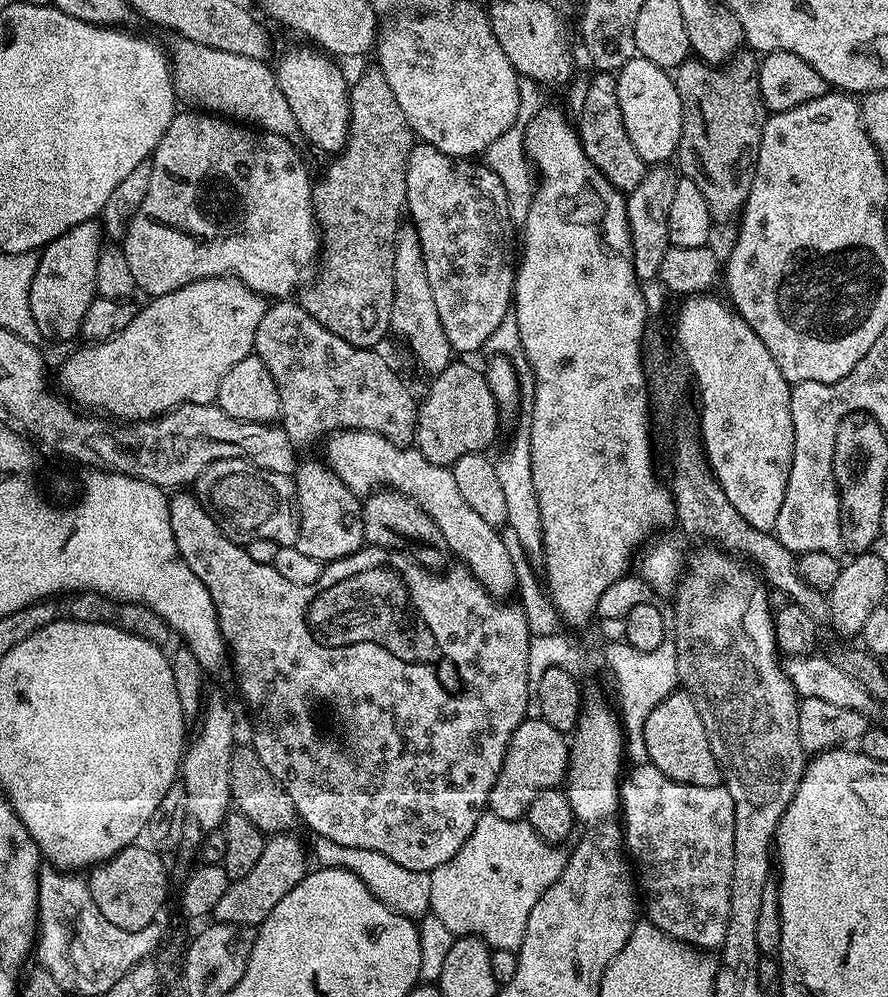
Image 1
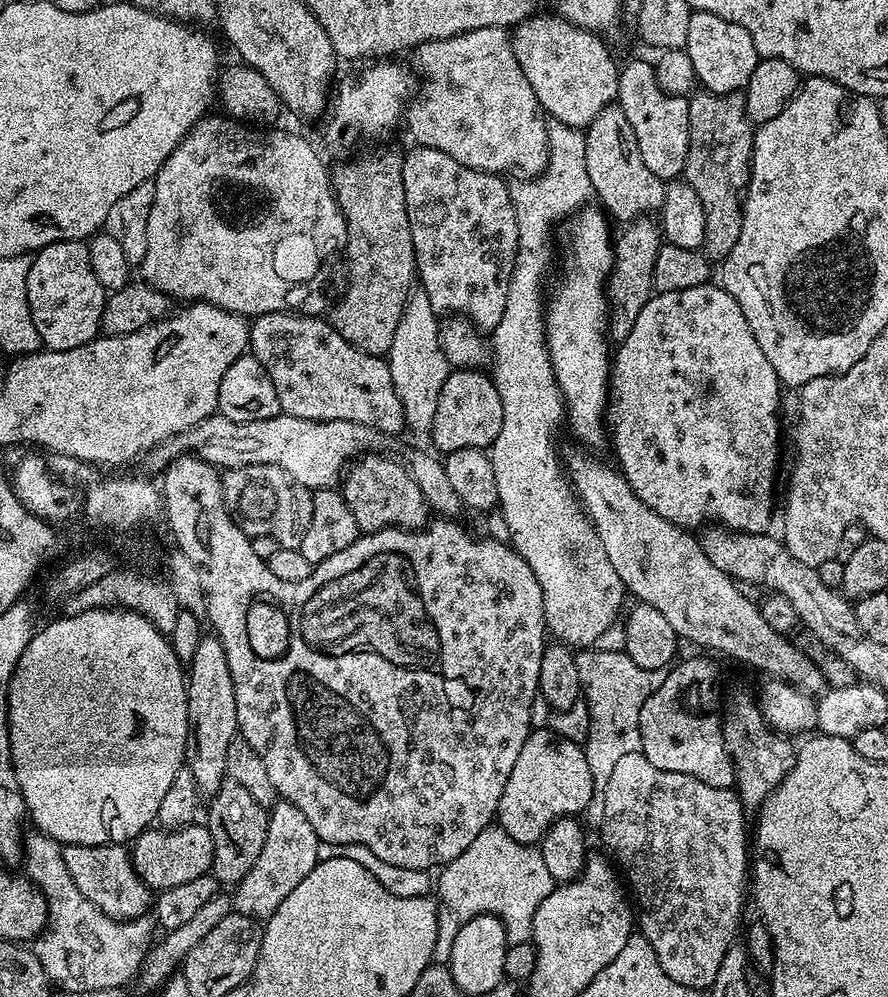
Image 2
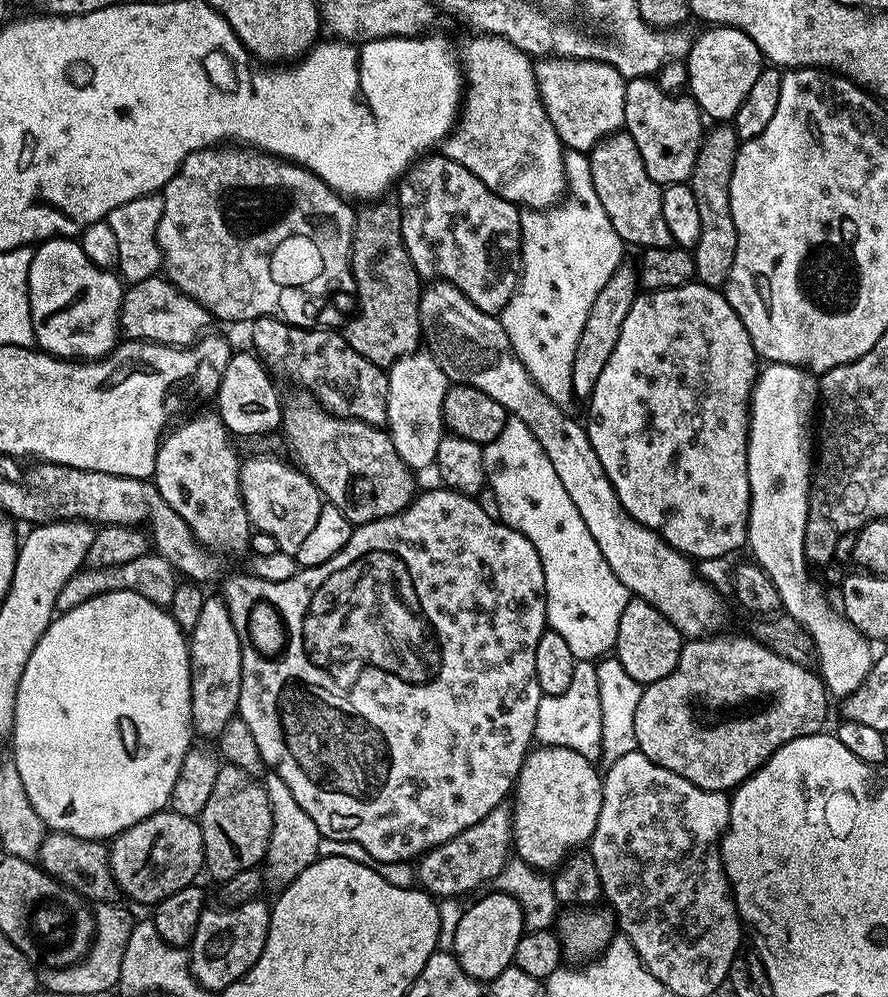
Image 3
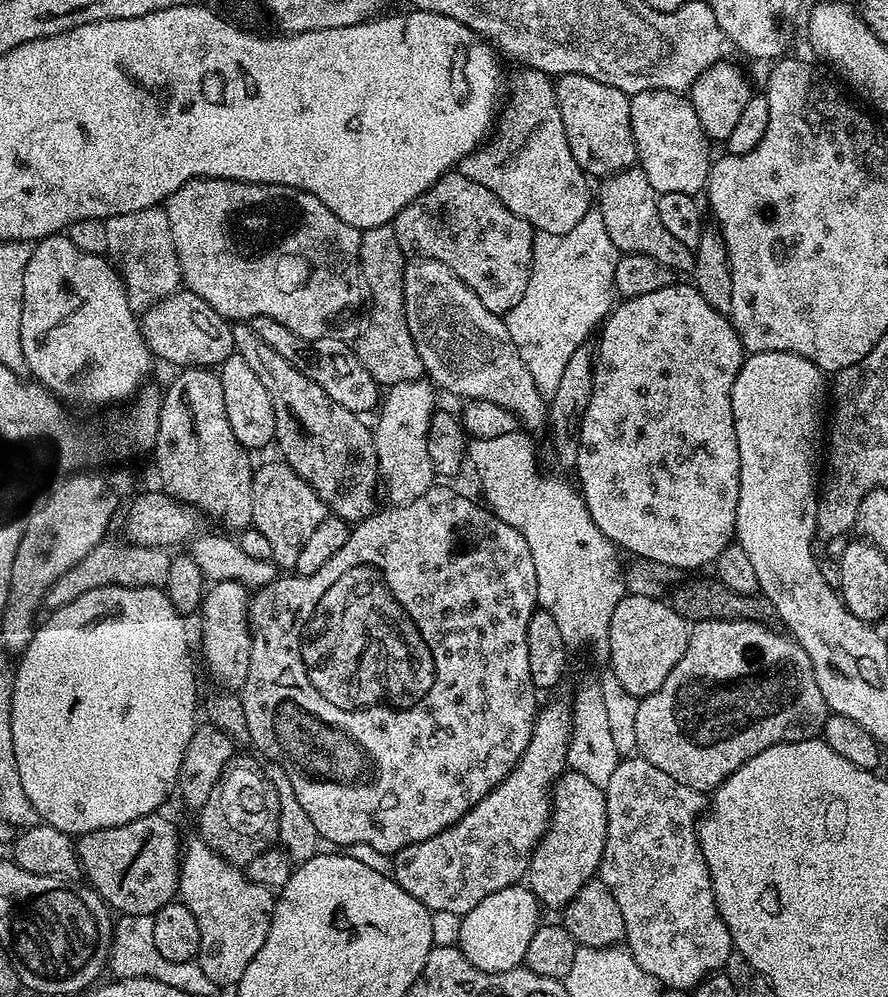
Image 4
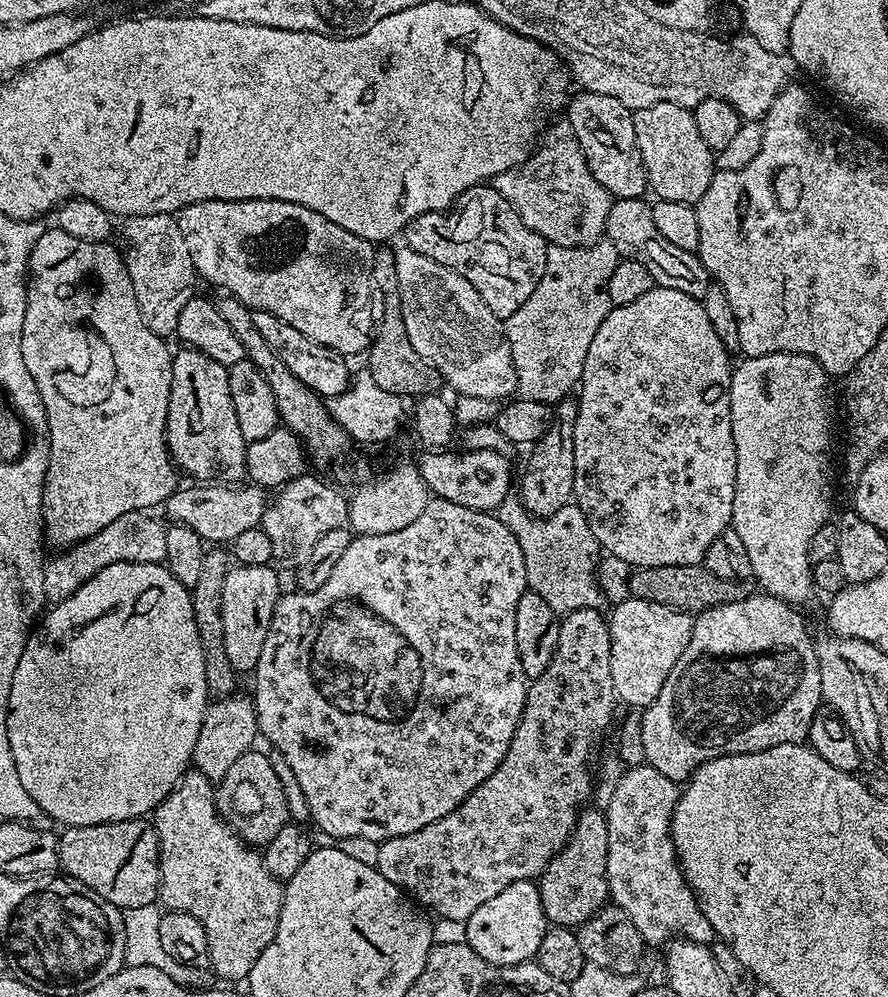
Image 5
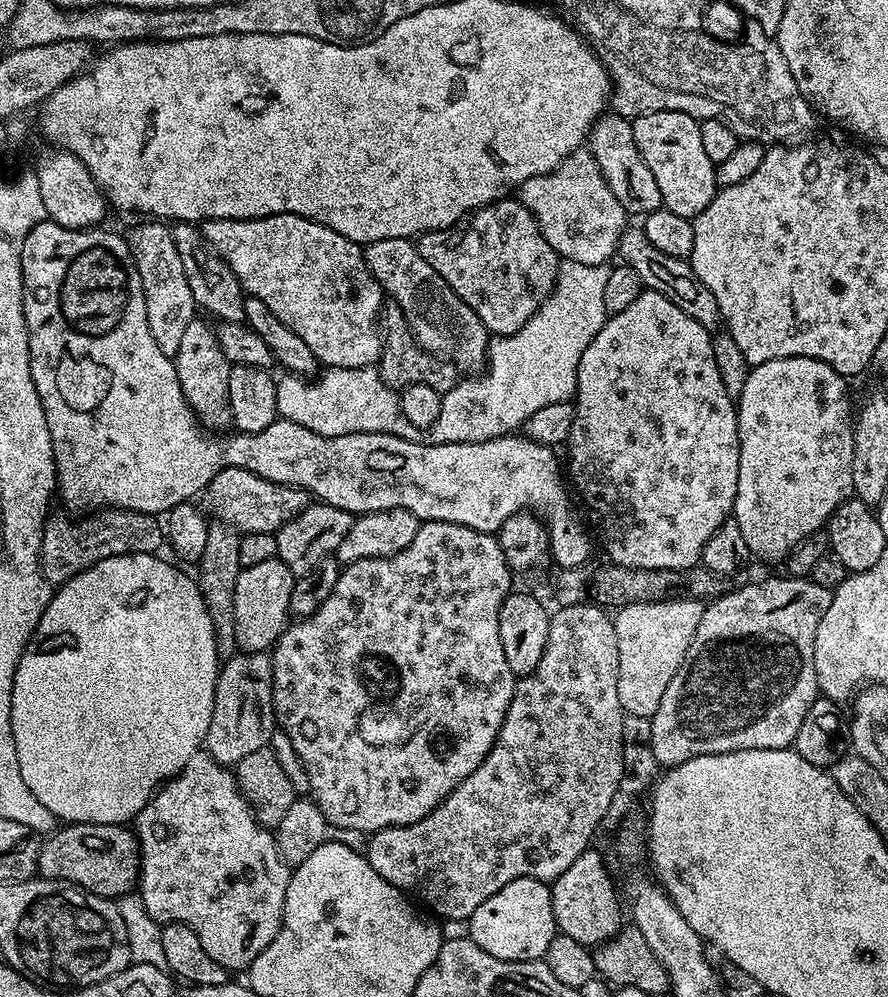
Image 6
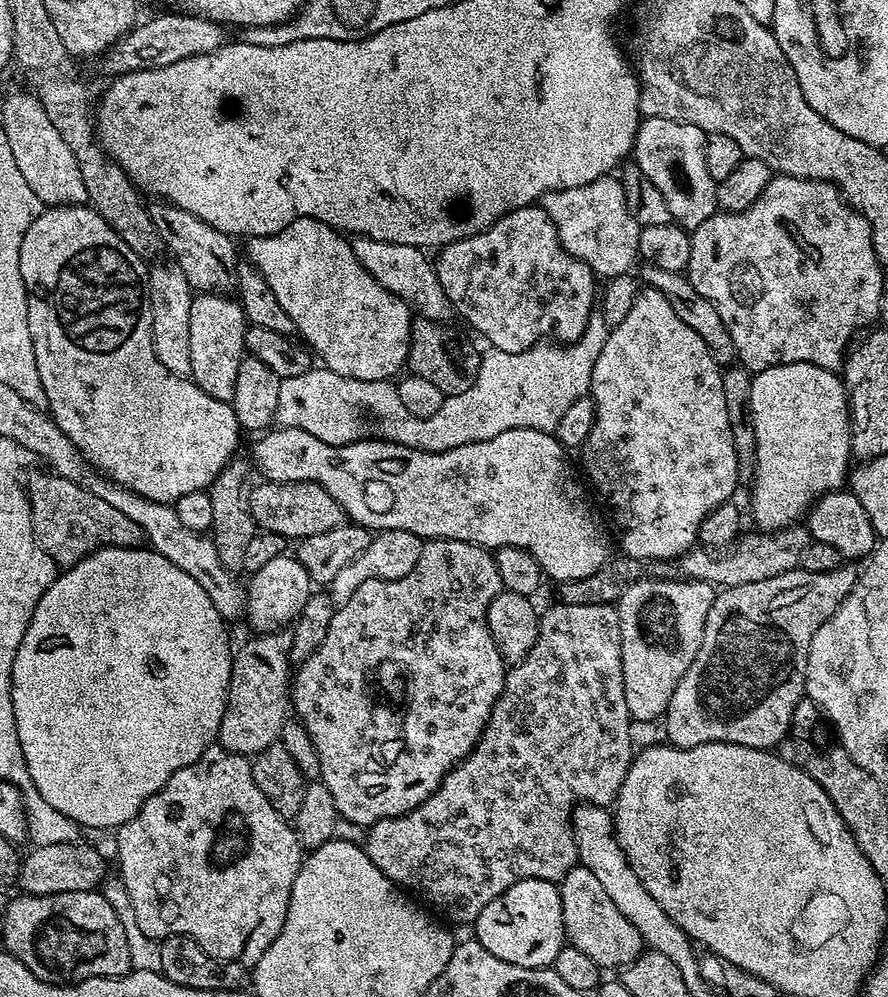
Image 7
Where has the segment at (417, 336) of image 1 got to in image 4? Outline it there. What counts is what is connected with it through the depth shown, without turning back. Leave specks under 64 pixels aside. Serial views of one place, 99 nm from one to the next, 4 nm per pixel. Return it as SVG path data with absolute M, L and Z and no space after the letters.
M427 379L411 380L410 382L398 382L391 385L383 393L382 403L379 405L380 417L374 423L374 443L376 446L376 468L380 472L379 483L382 492L388 495L387 503L395 506L409 504L414 498L422 498L426 490L433 487L434 469L430 462L430 446L428 445L428 431L432 416L438 411L436 404L437 389Z

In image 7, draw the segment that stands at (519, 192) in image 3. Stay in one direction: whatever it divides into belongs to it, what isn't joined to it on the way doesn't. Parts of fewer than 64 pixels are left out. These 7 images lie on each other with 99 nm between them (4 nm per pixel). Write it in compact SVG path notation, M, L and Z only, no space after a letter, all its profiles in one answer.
M615 175L599 176L586 186L548 192L542 198L542 206L550 222L554 222L565 250L590 266L597 277L626 276L633 271L632 263L637 263L640 255L638 238L641 227L630 218L624 188Z

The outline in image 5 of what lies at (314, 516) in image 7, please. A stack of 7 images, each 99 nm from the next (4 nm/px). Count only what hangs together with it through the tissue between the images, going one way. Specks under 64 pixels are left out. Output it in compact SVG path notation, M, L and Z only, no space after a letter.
M196 482L193 488L177 487L175 492L170 494L170 498L165 500L162 505L162 511L169 516L172 524L181 524L194 530L205 542L211 542L216 546L227 545L238 534L243 534L245 530L261 527L264 519L264 511L267 510L270 503L270 496L265 489L251 483L245 483L243 486L233 486L228 482Z

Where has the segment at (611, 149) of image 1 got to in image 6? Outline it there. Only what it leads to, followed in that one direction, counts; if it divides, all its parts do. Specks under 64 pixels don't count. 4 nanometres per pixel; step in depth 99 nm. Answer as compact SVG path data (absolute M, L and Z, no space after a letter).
M625 227L624 233L620 236L618 256L623 263L632 267L634 274L638 274L641 285L647 291L657 292L670 298L670 302L674 302L678 306L678 310L686 310L686 314L690 314L690 318L694 318L694 322L698 322L706 329L716 330L721 327L718 302L714 298L714 294L710 294L710 290L706 290L706 282L698 279L687 259L662 254L662 250L658 250L658 246L652 245L650 238L646 238L643 227Z

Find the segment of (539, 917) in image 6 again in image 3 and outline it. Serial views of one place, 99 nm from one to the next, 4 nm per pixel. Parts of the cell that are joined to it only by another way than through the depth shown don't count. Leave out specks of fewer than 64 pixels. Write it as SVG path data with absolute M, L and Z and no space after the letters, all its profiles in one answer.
M492 890L489 896L468 904L462 914L462 920L454 935L451 950L456 961L475 980L493 980L498 978L514 964L514 950L518 950L518 942L525 934L525 905L518 903L512 896L499 890Z

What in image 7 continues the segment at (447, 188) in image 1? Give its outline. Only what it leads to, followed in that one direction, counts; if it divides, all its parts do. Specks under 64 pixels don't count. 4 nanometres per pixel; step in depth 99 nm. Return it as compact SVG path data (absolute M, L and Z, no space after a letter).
M543 206L507 212L486 230L443 245L438 255L434 260L436 277L442 290L446 290L455 315L460 315L474 331L481 332L491 347L510 354L533 348L547 337L544 336L547 332L556 342L577 340L598 304L598 280L592 268L565 250Z

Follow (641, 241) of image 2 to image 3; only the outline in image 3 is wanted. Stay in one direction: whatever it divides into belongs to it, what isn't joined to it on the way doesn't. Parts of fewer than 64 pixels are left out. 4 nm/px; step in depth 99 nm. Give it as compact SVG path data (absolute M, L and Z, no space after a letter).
M625 262L602 286L598 298L594 298L594 306L586 314L586 326L582 326L582 334L578 338L578 346L574 350L574 366L572 367L572 395L577 401L587 401L594 390L594 382L602 375L610 353L618 342L618 330L622 326L626 314L630 314L630 306L638 295L638 272L631 263Z

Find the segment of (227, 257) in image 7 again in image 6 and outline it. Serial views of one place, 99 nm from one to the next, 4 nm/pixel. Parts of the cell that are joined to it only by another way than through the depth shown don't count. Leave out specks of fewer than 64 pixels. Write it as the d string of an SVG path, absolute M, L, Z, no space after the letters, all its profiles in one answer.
M176 222L171 225L174 246L178 246L178 254L182 258L182 270L186 270L186 282L190 282L190 294L194 298L197 309L209 317L217 316L217 321L225 324L238 324L244 318L244 301L246 293L238 282L234 270L226 266L219 254L208 246L204 233L195 223Z

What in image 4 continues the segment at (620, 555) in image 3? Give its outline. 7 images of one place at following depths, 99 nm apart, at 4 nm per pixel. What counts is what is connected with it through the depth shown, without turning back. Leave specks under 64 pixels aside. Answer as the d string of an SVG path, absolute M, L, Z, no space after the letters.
M412 258L404 265L404 297L406 298L406 322L410 326L410 338L414 338L414 346L418 350L418 358L422 358L422 366L427 379L437 389L449 392L452 396L464 396L465 401L485 400L502 406L516 415L517 421L529 433L543 429L548 422L548 400L534 386L534 378L530 370L522 362L514 342L510 338L507 323L495 316L442 262Z

